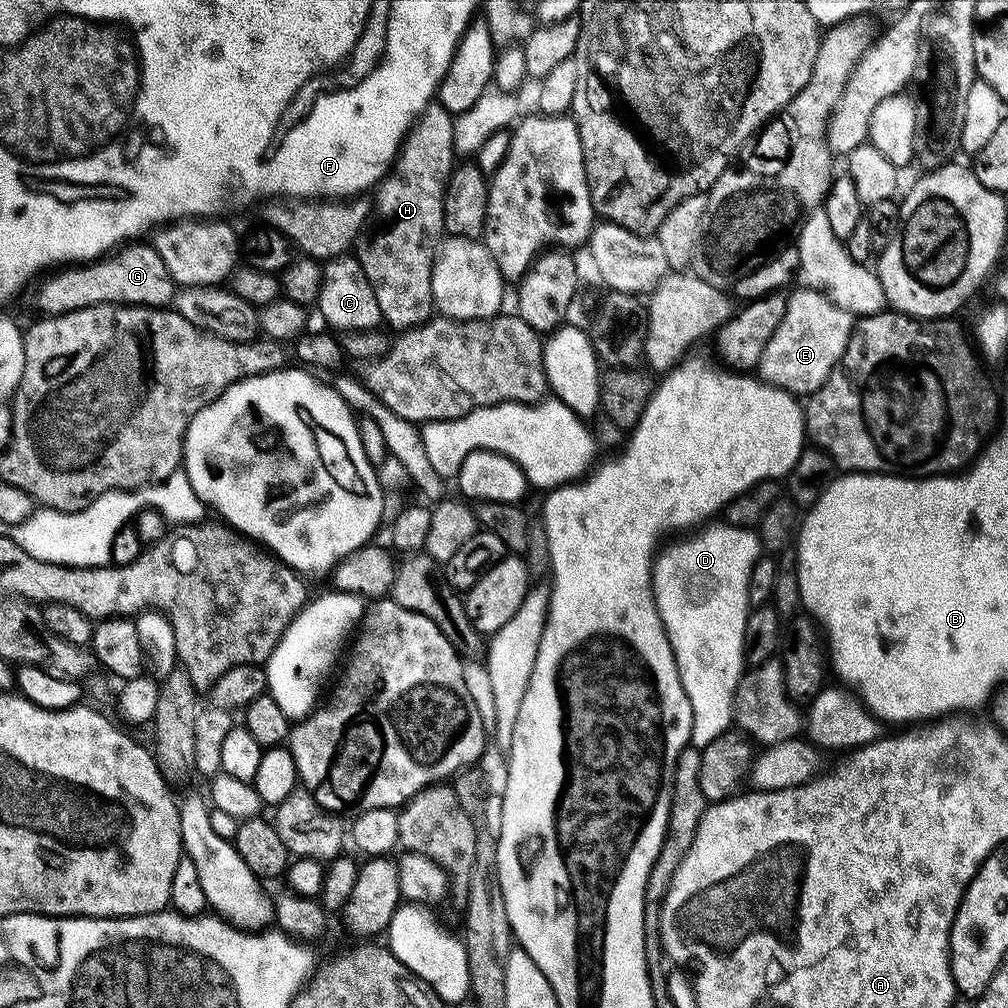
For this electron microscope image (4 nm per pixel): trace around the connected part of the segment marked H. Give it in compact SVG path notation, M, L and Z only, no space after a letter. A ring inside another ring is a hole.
M433 102L416 119L400 146L396 163L375 189L374 220L380 223L380 232L369 240L361 239L354 255L370 286L374 286L374 298L378 298L383 323L389 324L389 329L416 328L434 316L432 267L446 236L444 195L457 160L453 113Z

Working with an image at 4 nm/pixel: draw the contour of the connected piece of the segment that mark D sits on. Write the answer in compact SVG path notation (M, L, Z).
M727 522L709 523L689 540L680 540L657 555L652 570L652 591L656 593L656 608L672 643L672 653L678 666L686 698L692 707L691 747L702 749L714 738L733 727L732 707L740 677L746 671L744 662L744 623L748 621L748 580L752 567L762 556L760 537L755 531L736 528Z

